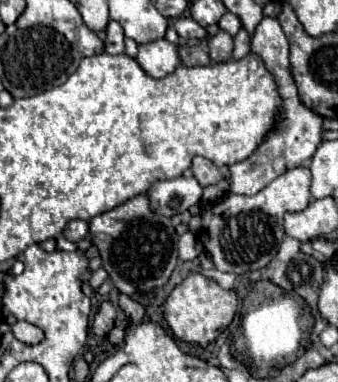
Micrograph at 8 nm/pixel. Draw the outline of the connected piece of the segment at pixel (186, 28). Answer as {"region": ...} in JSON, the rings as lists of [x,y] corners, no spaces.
{"region":[[[178,17],[174,27],[176,27],[176,31],[178,31],[178,35],[180,35],[182,41],[206,37],[206,29],[200,27],[200,25],[198,25],[194,19],[190,19],[190,17]]]}

